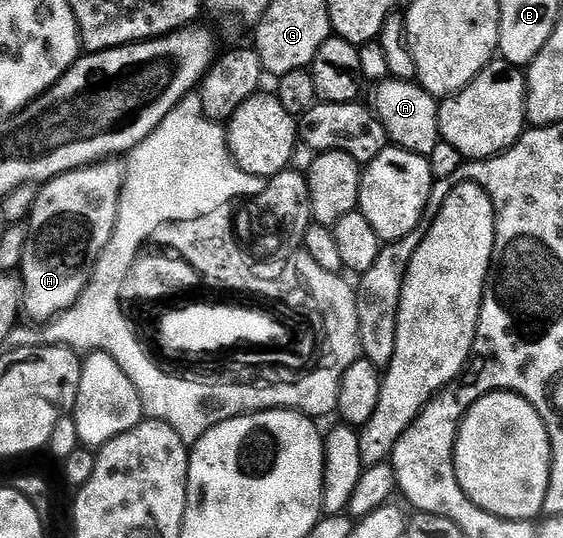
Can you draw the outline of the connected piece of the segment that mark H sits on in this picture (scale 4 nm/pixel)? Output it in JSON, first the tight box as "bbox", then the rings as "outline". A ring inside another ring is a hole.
{"bbox":[21,162,125,322],"outline":[[[96,162],[86,168],[77,168],[73,172],[67,172],[63,176],[56,176],[53,180],[48,180],[39,188],[39,196],[35,199],[35,209],[31,211],[29,217],[29,231],[27,233],[27,241],[25,242],[25,254],[21,265],[21,283],[23,286],[23,307],[22,311],[27,312],[35,320],[43,320],[42,322],[51,322],[60,314],[67,311],[72,304],[79,301],[79,295],[87,289],[87,284],[91,280],[92,274],[95,273],[95,263],[99,261],[99,256],[105,250],[105,246],[109,246],[109,238],[113,238],[113,230],[117,222],[117,210],[119,209],[119,195],[123,189],[123,178],[125,168],[119,162]]]}

